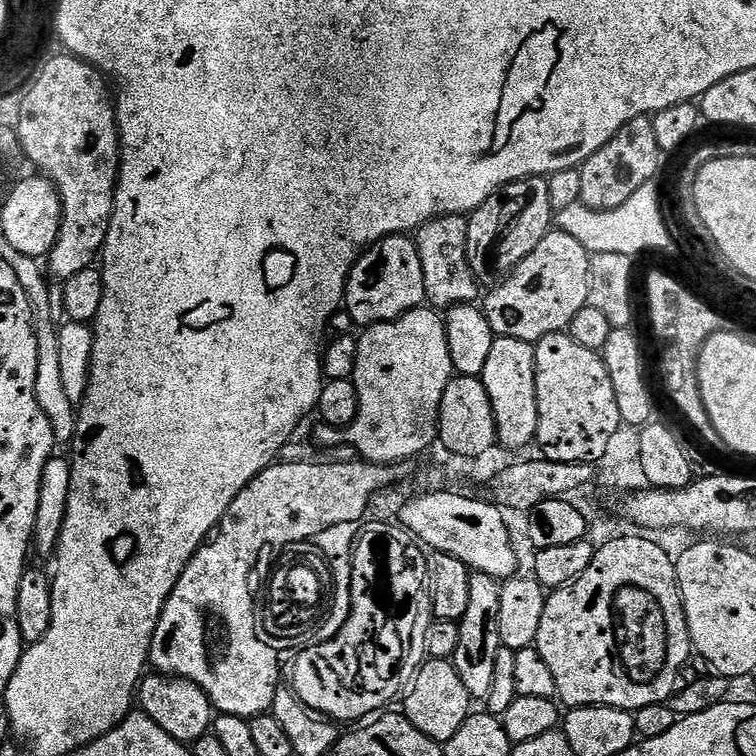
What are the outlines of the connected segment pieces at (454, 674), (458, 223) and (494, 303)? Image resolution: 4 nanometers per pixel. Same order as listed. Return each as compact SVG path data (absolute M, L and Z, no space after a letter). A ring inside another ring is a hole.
M426 659L415 673L403 700L403 715L408 717L415 728L422 730L426 738L441 746L447 744L450 738L454 738L458 730L462 730L462 722L466 722L474 708L472 695L468 693L466 686L462 686L462 678L452 660Z
M464 216L434 218L416 229L414 239L422 258L422 274L426 282L424 294L431 307L447 310L455 304L471 304L481 299L482 286L468 261L468 222Z
M559 230L548 231L546 238L542 238L542 242L538 242L538 246L534 246L534 250L530 250L530 254L526 254L526 258L516 264L504 281L483 297L482 311L493 332L497 336L518 338L522 342L535 345L536 341L550 334L567 330L570 322L574 322L574 314L578 314L578 310L588 305L590 282L593 280L591 264L592 256L584 249L582 242Z

